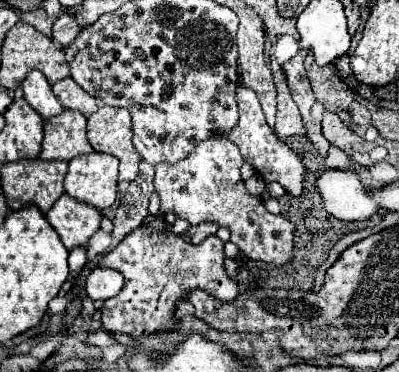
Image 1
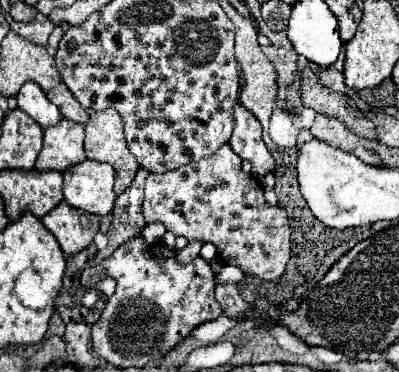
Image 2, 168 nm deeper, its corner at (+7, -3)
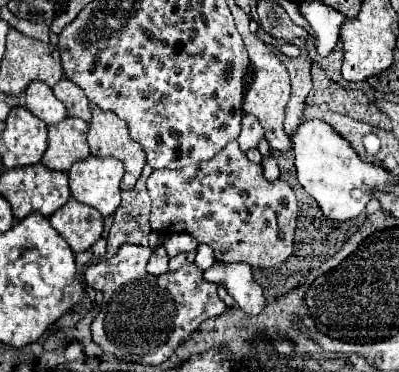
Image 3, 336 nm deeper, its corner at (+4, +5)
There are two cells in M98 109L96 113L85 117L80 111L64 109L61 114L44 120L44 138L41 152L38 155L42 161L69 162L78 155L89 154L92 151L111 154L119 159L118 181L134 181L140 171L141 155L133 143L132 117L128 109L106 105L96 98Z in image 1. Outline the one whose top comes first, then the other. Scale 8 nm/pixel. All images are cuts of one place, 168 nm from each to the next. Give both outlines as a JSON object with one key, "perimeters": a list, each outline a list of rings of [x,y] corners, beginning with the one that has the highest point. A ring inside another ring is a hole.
{"perimeters":[[[[96,98],[98,109],[87,117],[87,137],[94,151],[111,154],[119,159],[118,181],[134,181],[140,171],[141,155],[133,143],[132,117],[128,109],[106,105],[103,100]]],[[[64,109],[61,114],[44,120],[44,138],[41,146],[41,152],[38,155],[42,161],[65,161],[69,162],[78,155],[92,153],[87,137],[87,117],[80,111]]]]}

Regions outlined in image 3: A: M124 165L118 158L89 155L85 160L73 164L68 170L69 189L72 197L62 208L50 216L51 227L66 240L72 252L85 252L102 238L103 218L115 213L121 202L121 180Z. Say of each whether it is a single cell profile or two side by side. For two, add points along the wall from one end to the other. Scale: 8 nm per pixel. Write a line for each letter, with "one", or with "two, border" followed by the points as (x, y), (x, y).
A: two, border (71, 197), (94, 207), (104, 216)

